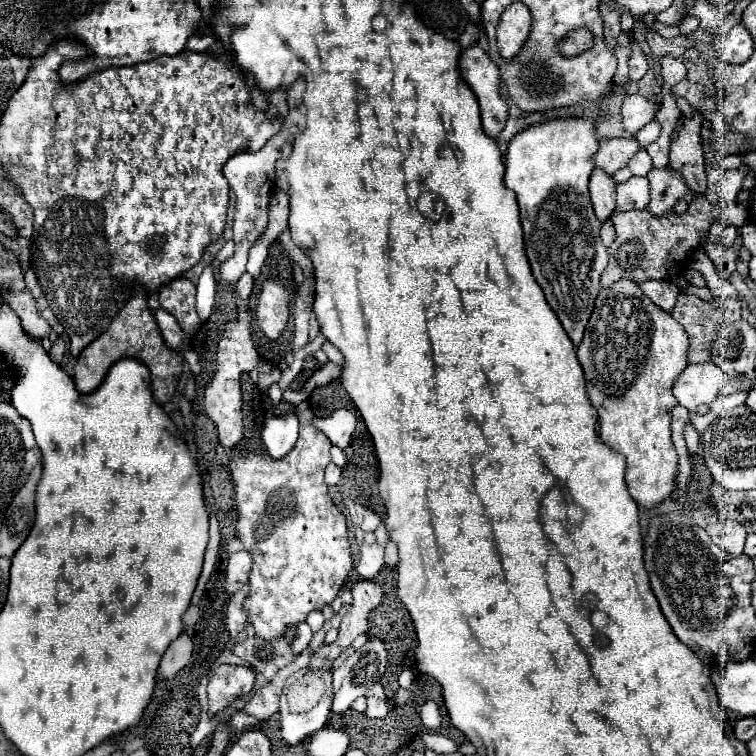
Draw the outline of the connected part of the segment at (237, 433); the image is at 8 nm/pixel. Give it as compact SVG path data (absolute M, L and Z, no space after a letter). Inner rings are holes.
M239 308L237 320L225 326L223 338L217 344L217 372L211 384L205 388L205 414L215 422L219 432L219 442L225 448L239 446L243 438L243 412L241 412L241 374L249 373L255 368L255 360L259 362L259 354L251 340L251 310Z

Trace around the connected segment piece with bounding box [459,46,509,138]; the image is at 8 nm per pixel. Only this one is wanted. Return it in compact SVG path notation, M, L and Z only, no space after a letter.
M469 46L461 52L459 68L465 82L477 94L481 106L483 132L489 138L497 138L499 132L505 128L509 114L507 102L499 92L501 76L497 64L491 62L491 58L481 50L481 46Z

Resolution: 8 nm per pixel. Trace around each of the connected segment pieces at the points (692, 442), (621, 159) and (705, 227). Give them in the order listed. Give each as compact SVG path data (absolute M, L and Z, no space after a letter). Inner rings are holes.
M689 422L683 430L683 436L685 436L685 442L687 442L687 450L691 454L697 454L697 448L699 448L699 434L695 430L695 426Z
M605 138L601 140L601 148L593 156L593 162L597 168L613 176L631 160L635 152L639 152L639 144L635 138Z
M695 196L685 214L669 212L667 216L653 216L649 210L629 210L615 214L615 242L607 248L609 264L601 276L603 286L611 286L617 278L643 280L667 280L671 268L681 266L679 256L689 256L699 246L701 236L709 234L711 224L720 219L721 210L713 208L704 196Z

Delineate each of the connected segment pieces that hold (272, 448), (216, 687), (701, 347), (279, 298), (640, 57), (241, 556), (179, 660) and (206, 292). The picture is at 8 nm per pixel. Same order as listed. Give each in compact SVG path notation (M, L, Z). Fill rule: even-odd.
M287 414L283 418L267 418L261 438L267 448L267 454L273 460L281 460L297 442L299 422L295 414Z
M221 664L209 680L209 718L215 718L221 710L229 708L239 696L251 692L255 686L255 670L249 666Z
M681 294L677 298L677 304L675 304L671 316L689 334L689 362L709 362L713 356L711 346L715 342L717 330L721 330L721 326L727 326L729 322L737 322L737 318L741 318L741 304L739 304L739 300L733 300L733 298L713 298L711 302L703 302L695 296Z
M267 280L259 298L259 312L253 318L267 338L279 338L289 320L289 292L279 282Z
M631 40L631 48L633 48L633 54L631 54L631 60L629 60L629 82L637 82L645 76L645 72L649 70L649 64L647 64L647 58L641 50L641 46L637 44L637 40Z
M241 550L241 552L235 552L229 556L227 572L225 572L225 590L229 594L241 590L249 582L251 564L253 564L253 558L247 550Z
M181 634L177 640L171 642L171 646L167 648L167 652L161 658L159 664L159 676L163 680L173 678L181 668L185 668L191 660L191 650L193 650L193 642L187 634Z
M205 266L199 284L197 284L197 314L205 322L211 316L213 298L215 298L215 282L213 282L213 266Z

